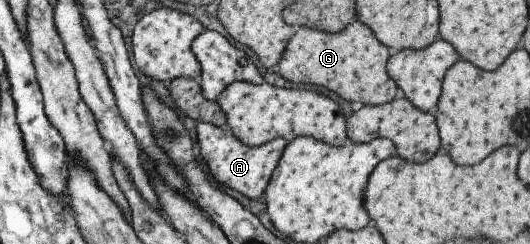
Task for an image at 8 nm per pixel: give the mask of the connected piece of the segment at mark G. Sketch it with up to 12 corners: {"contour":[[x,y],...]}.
{"contour":[[360,22],[297,27],[274,70],[355,107],[397,88],[388,50]]}

